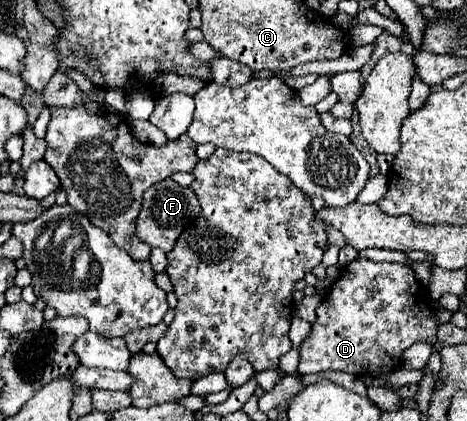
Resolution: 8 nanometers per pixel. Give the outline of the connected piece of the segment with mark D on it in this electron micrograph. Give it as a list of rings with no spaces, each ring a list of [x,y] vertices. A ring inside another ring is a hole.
[[[356,258],[346,268],[342,268],[338,280],[332,282],[326,302],[322,302],[316,308],[318,320],[312,324],[310,334],[300,344],[300,374],[316,374],[324,370],[342,370],[354,376],[374,376],[374,374],[388,374],[394,372],[400,362],[406,348],[410,348],[416,342],[428,342],[436,344],[438,336],[438,318],[432,312],[432,306],[428,304],[428,292],[426,288],[416,280],[412,268],[404,264],[392,264],[392,262],[370,262]]]

